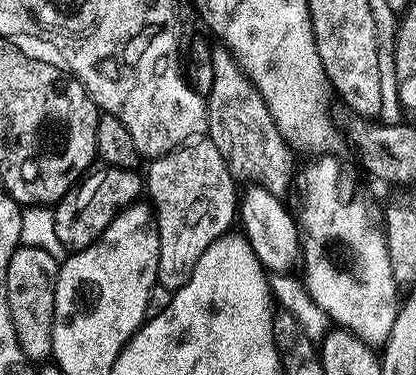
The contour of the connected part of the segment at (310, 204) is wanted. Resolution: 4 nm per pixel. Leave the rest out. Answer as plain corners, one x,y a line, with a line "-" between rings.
324,155
321,159
316,159
313,163
308,163
304,167
304,172
297,174
294,179
294,191
300,194
300,204
294,207
294,216
296,226
299,227
299,258
304,265
304,273
302,272
302,282
310,297
317,303
319,309
322,309
328,315
333,324
339,325
345,331
353,331
364,343
373,345
382,345
390,337
390,329
394,329
394,317
398,310
398,298
396,299
396,291
398,284
391,272
390,253
387,252
387,237
382,226
382,215
376,207
363,195
362,192
356,191
356,187
352,183
348,183
344,187
344,171
340,168
340,163
332,155

